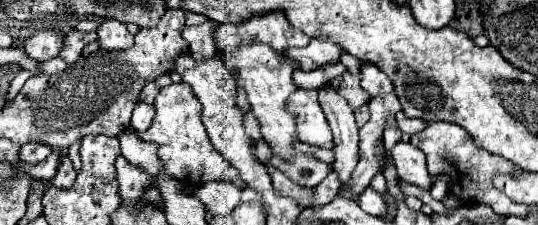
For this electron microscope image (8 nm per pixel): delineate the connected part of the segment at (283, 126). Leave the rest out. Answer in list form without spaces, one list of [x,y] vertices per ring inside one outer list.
[[[255,43],[255,45],[239,45],[237,49],[229,49],[225,51],[225,57],[231,61],[231,67],[235,71],[239,71],[239,85],[247,91],[251,109],[255,113],[255,117],[261,123],[261,135],[267,141],[267,145],[271,147],[271,151],[275,155],[279,155],[281,159],[289,161],[291,157],[297,155],[295,145],[297,141],[297,125],[295,125],[295,117],[287,111],[287,99],[289,95],[293,95],[299,87],[293,83],[293,72],[298,69],[293,61],[289,61],[289,57],[285,57],[283,53],[277,53],[271,45],[267,43]]]

